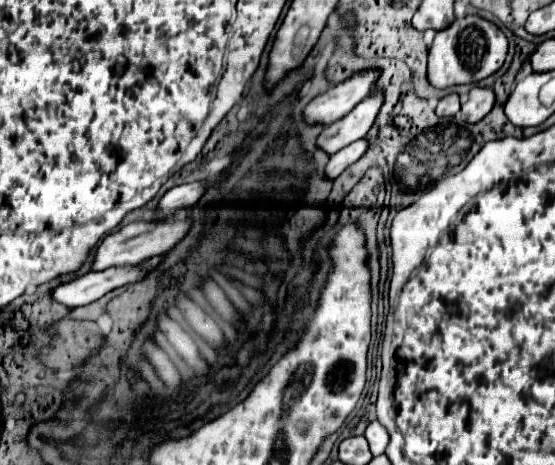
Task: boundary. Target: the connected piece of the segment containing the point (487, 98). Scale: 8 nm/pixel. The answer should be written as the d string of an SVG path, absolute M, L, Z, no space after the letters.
M473 88L469 92L467 102L461 108L465 122L477 124L479 120L483 120L491 112L493 104L495 104L495 94L491 88Z

